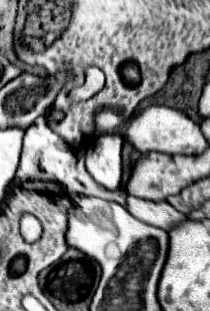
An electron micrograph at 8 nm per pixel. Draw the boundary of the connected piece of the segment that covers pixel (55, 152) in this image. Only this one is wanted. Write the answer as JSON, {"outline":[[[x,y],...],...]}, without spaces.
{"outline":[[[38,117],[26,131],[16,181],[18,183],[36,181],[36,179],[38,181],[58,181],[62,185],[62,189],[70,195],[80,193],[86,197],[100,197],[104,201],[114,201],[118,205],[126,205],[126,189],[108,191],[102,185],[98,185],[94,179],[90,179],[90,173],[86,173],[86,165],[84,165],[84,151],[86,151],[86,145],[82,145],[80,151],[70,149],[70,145],[66,145],[66,141],[62,141],[62,137],[58,137],[58,133],[54,133],[46,125],[46,119]]]}

